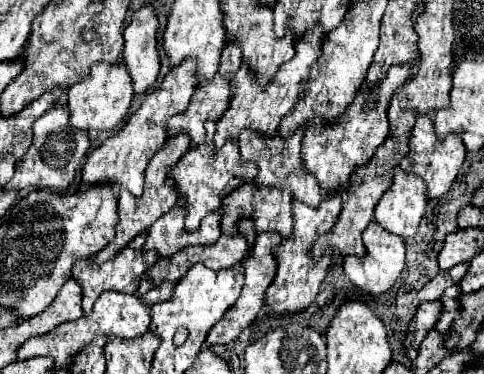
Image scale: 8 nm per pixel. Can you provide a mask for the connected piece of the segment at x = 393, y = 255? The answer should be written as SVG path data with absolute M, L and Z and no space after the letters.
M370 223L370 227L366 227L364 231L364 245L368 249L364 259L358 257L346 257L344 259L344 273L348 275L348 279L362 291L372 293L372 295L380 295L386 293L396 279L400 277L402 269L404 269L404 253L406 253L406 243L402 237L392 235L388 231L384 231L378 223Z

